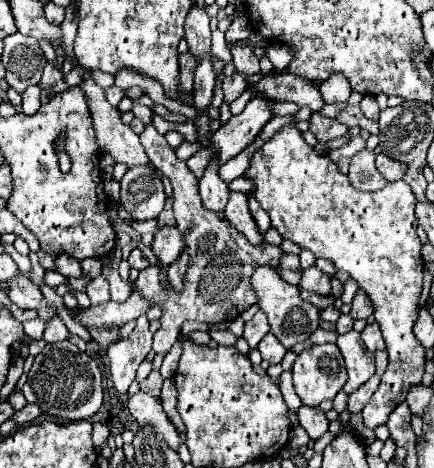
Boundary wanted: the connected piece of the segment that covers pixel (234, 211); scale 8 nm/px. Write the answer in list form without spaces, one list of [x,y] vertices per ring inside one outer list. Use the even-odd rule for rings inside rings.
[[[233,192],[229,198],[229,204],[225,208],[227,220],[251,240],[251,244],[265,244],[265,236],[259,236],[259,228],[255,228],[255,220],[251,220],[249,208],[247,208],[247,196],[243,192]]]

